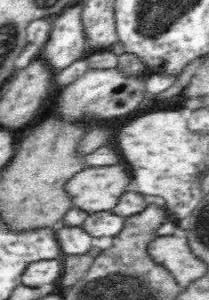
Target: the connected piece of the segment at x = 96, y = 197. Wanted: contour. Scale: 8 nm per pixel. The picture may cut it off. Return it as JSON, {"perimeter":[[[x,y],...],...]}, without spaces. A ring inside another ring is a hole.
{"perimeter":[[[126,163],[87,166],[67,181],[66,190],[72,196],[72,205],[88,213],[111,210],[132,187],[130,177]]]}

